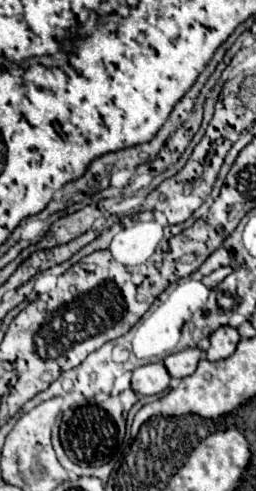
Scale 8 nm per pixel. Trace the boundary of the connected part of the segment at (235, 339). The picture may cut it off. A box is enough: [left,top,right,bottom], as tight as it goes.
[206,327,240,361]

